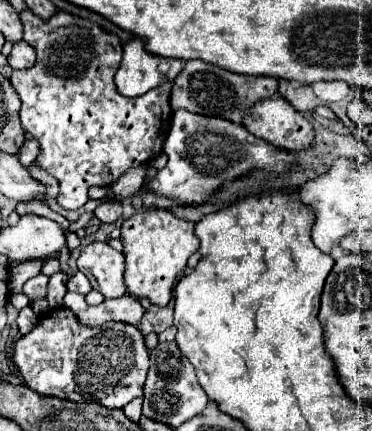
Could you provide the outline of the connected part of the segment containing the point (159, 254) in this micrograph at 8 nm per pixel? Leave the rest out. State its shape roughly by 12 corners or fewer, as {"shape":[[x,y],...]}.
{"shape":[[168,210],[122,224],[124,282],[166,306],[198,250],[194,224]]}

